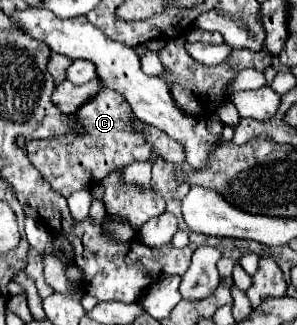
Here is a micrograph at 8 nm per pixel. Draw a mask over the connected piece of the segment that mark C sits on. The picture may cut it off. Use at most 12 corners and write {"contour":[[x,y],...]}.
{"contour":[[101,87],[81,130],[27,144],[63,196],[151,158],[129,104]]}

